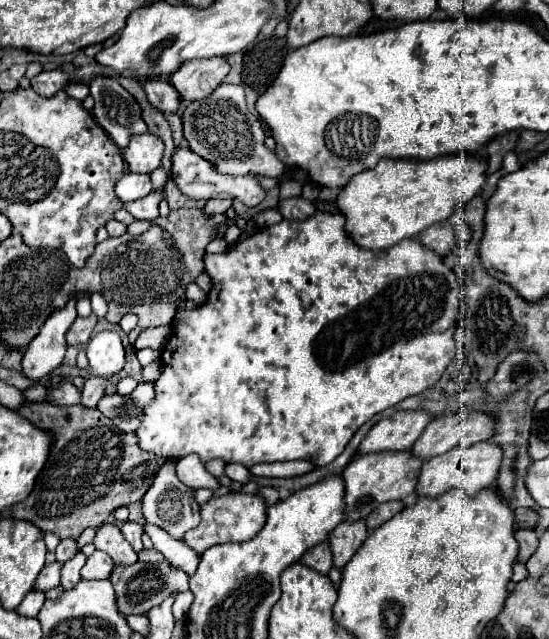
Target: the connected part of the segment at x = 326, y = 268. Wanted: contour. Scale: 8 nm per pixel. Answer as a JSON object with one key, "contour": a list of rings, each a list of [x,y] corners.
{"contour":[[[314,212],[306,220],[282,220],[274,226],[264,226],[256,234],[236,242],[222,254],[206,254],[204,266],[212,278],[212,290],[202,306],[192,310],[178,308],[172,320],[172,334],[162,348],[162,376],[154,382],[154,400],[146,406],[140,428],[136,430],[138,446],[146,452],[156,454],[164,460],[178,460],[188,454],[198,454],[202,462],[220,458],[224,462],[240,462],[246,468],[260,462],[288,462],[288,460],[310,460],[316,466],[330,464],[344,446],[350,442],[354,432],[372,416],[382,410],[396,406],[408,396],[420,394],[440,380],[446,366],[458,354],[458,342],[454,338],[460,320],[462,306],[462,284],[454,270],[446,268],[442,258],[424,248],[418,240],[402,240],[380,252],[358,248],[344,230],[346,218],[342,214]]]}

